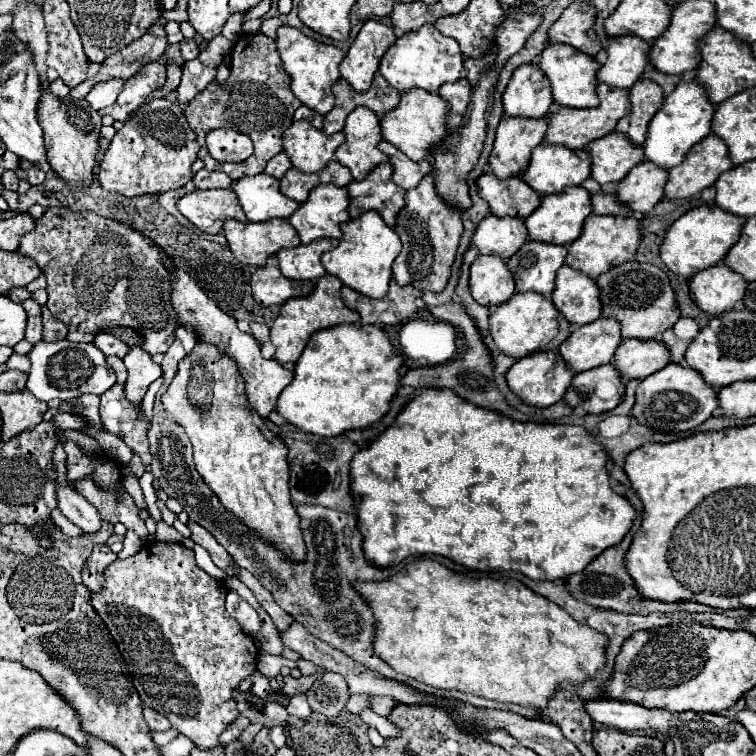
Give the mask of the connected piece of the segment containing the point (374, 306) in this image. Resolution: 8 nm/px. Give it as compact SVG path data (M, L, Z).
M394 279L390 281L390 291L384 299L370 299L350 287L342 287L340 293L344 303L360 315L362 325L400 325L404 321L410 321L418 311L414 301L422 297L422 293L414 287L400 287L394 283Z

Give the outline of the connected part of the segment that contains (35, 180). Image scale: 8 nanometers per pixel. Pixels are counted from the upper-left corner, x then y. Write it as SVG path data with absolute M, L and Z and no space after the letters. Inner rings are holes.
M32 165L30 169L20 169L20 173L18 173L18 177L20 179L26 179L32 187L36 187L36 185L42 185L44 181L46 181L46 175L40 171L40 167L36 167L36 165Z

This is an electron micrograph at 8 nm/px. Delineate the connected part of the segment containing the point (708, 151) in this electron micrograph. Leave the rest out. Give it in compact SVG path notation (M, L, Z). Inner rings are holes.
M708 135L696 143L686 159L670 169L670 179L664 187L666 199L692 197L694 193L712 187L720 173L734 167L726 143L718 135Z

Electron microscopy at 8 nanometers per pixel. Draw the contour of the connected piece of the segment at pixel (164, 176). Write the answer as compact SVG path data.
M152 99L150 105L136 109L112 137L110 149L100 163L98 181L106 191L116 191L124 197L160 195L184 187L194 177L192 163L198 151L196 133L184 119L180 105L168 99Z

